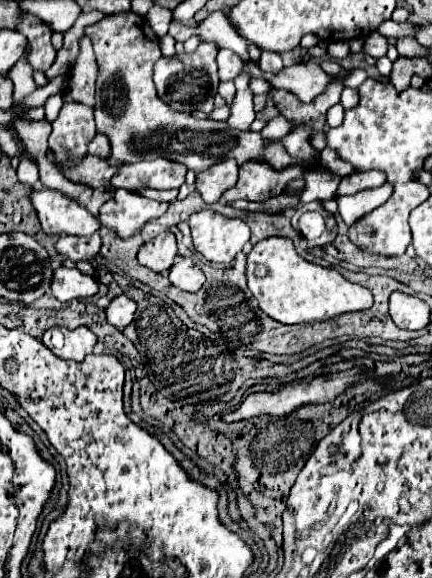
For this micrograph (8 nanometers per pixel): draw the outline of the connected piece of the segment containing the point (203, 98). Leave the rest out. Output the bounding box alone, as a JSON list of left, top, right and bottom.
[153,42,219,114]

